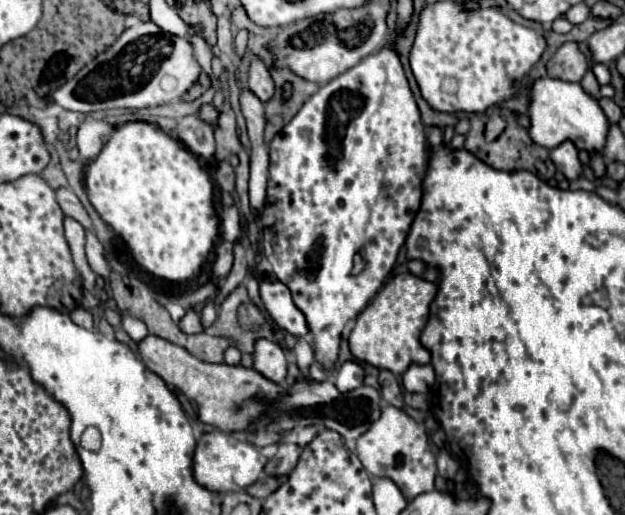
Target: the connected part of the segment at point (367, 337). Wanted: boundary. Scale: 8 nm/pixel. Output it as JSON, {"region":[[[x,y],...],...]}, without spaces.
{"region":[[[413,274],[393,276],[373,298],[373,302],[357,316],[355,328],[349,336],[351,354],[379,370],[391,370],[401,376],[411,364],[429,364],[431,354],[421,346],[419,336],[427,324],[429,304],[437,294],[437,286]]]}

